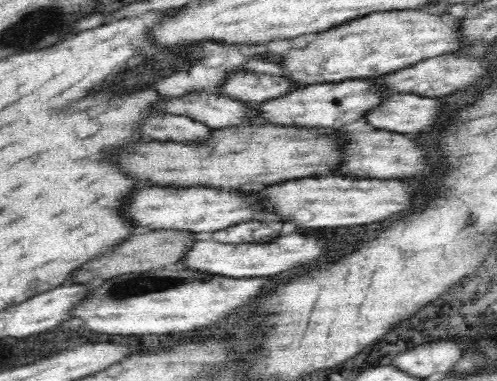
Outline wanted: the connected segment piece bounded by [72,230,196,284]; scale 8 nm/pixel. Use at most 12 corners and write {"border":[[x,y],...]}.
{"border":[[192,232],[132,236],[78,268],[74,282],[166,268],[186,258]]}

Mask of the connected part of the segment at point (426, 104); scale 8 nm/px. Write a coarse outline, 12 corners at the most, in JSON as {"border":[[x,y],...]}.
{"border":[[388,94],[364,116],[375,130],[426,132],[442,100]]}

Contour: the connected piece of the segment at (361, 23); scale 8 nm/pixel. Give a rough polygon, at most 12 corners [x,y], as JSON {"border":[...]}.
{"border":[[374,12],[290,50],[300,86],[378,80],[460,50],[462,19]]}

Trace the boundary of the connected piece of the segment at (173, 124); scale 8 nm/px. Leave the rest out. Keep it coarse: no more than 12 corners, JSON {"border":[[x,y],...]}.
{"border":[[150,116],[146,140],[208,142],[214,134],[188,116]]}

